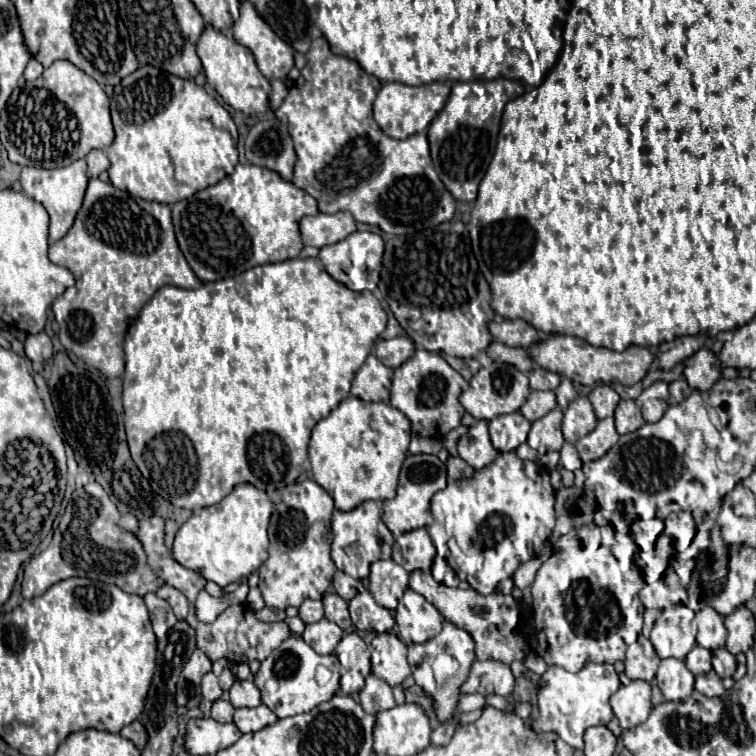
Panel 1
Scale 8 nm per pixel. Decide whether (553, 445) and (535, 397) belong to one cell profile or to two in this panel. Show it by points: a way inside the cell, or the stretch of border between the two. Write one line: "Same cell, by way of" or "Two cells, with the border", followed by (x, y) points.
Two cells, with the border (531, 422), (537, 421), (540, 417), (547, 415), (552, 409), (558, 407)

